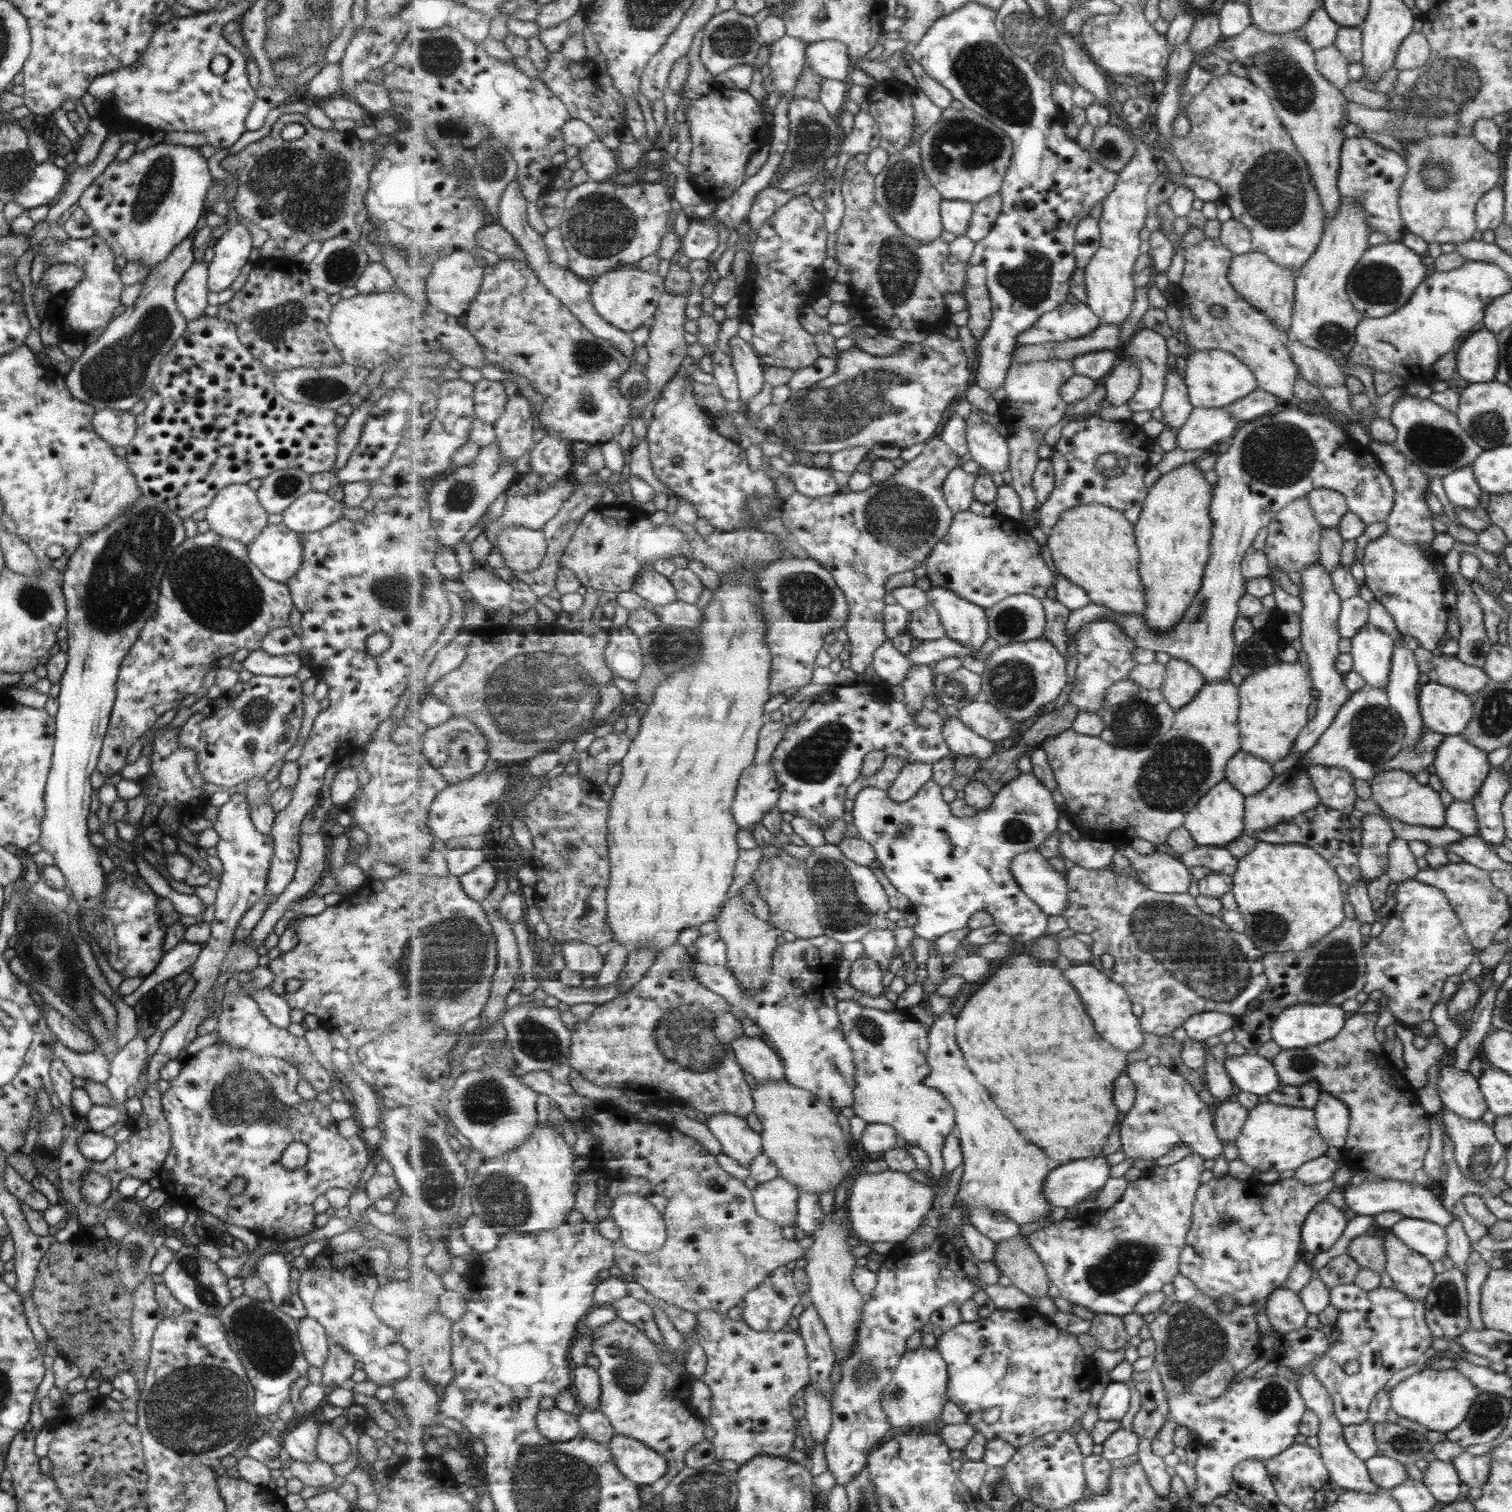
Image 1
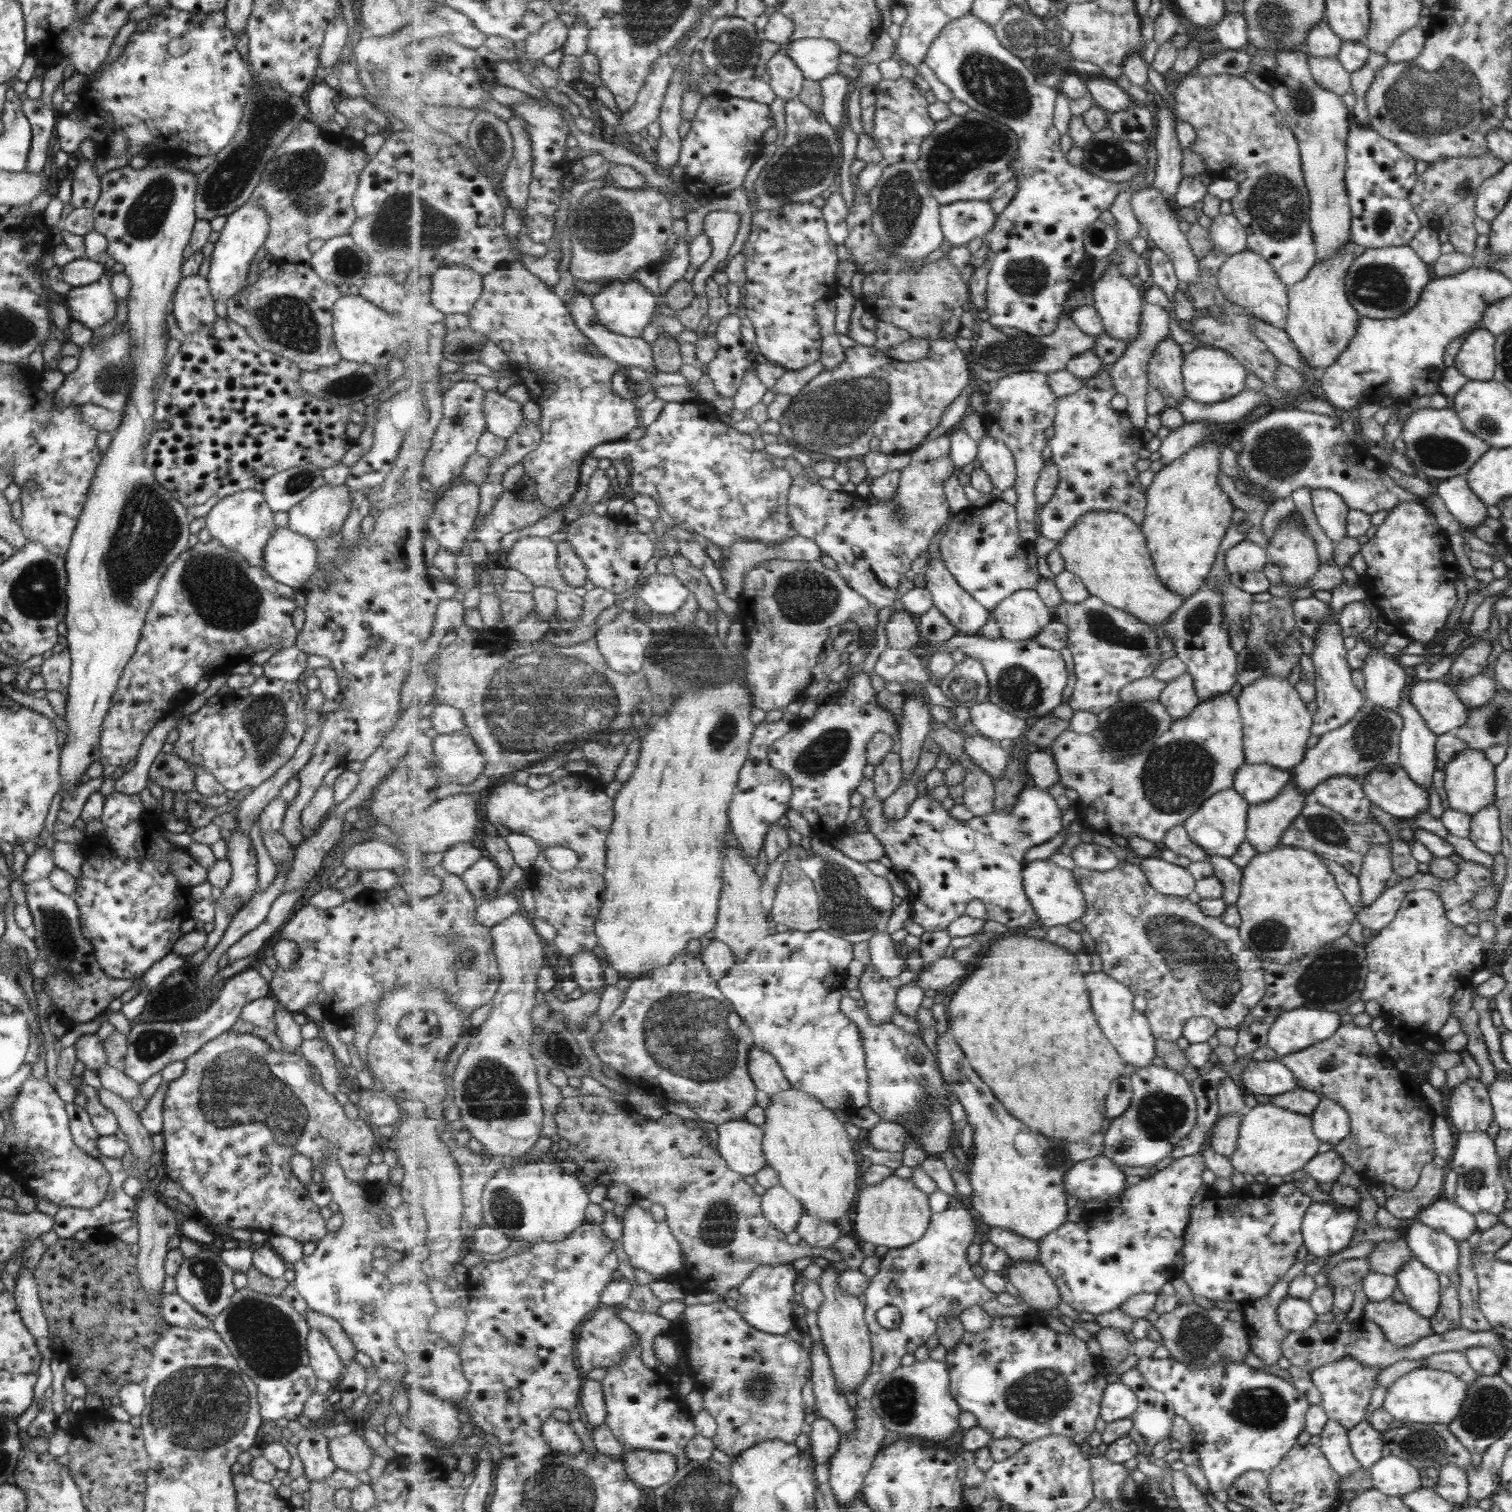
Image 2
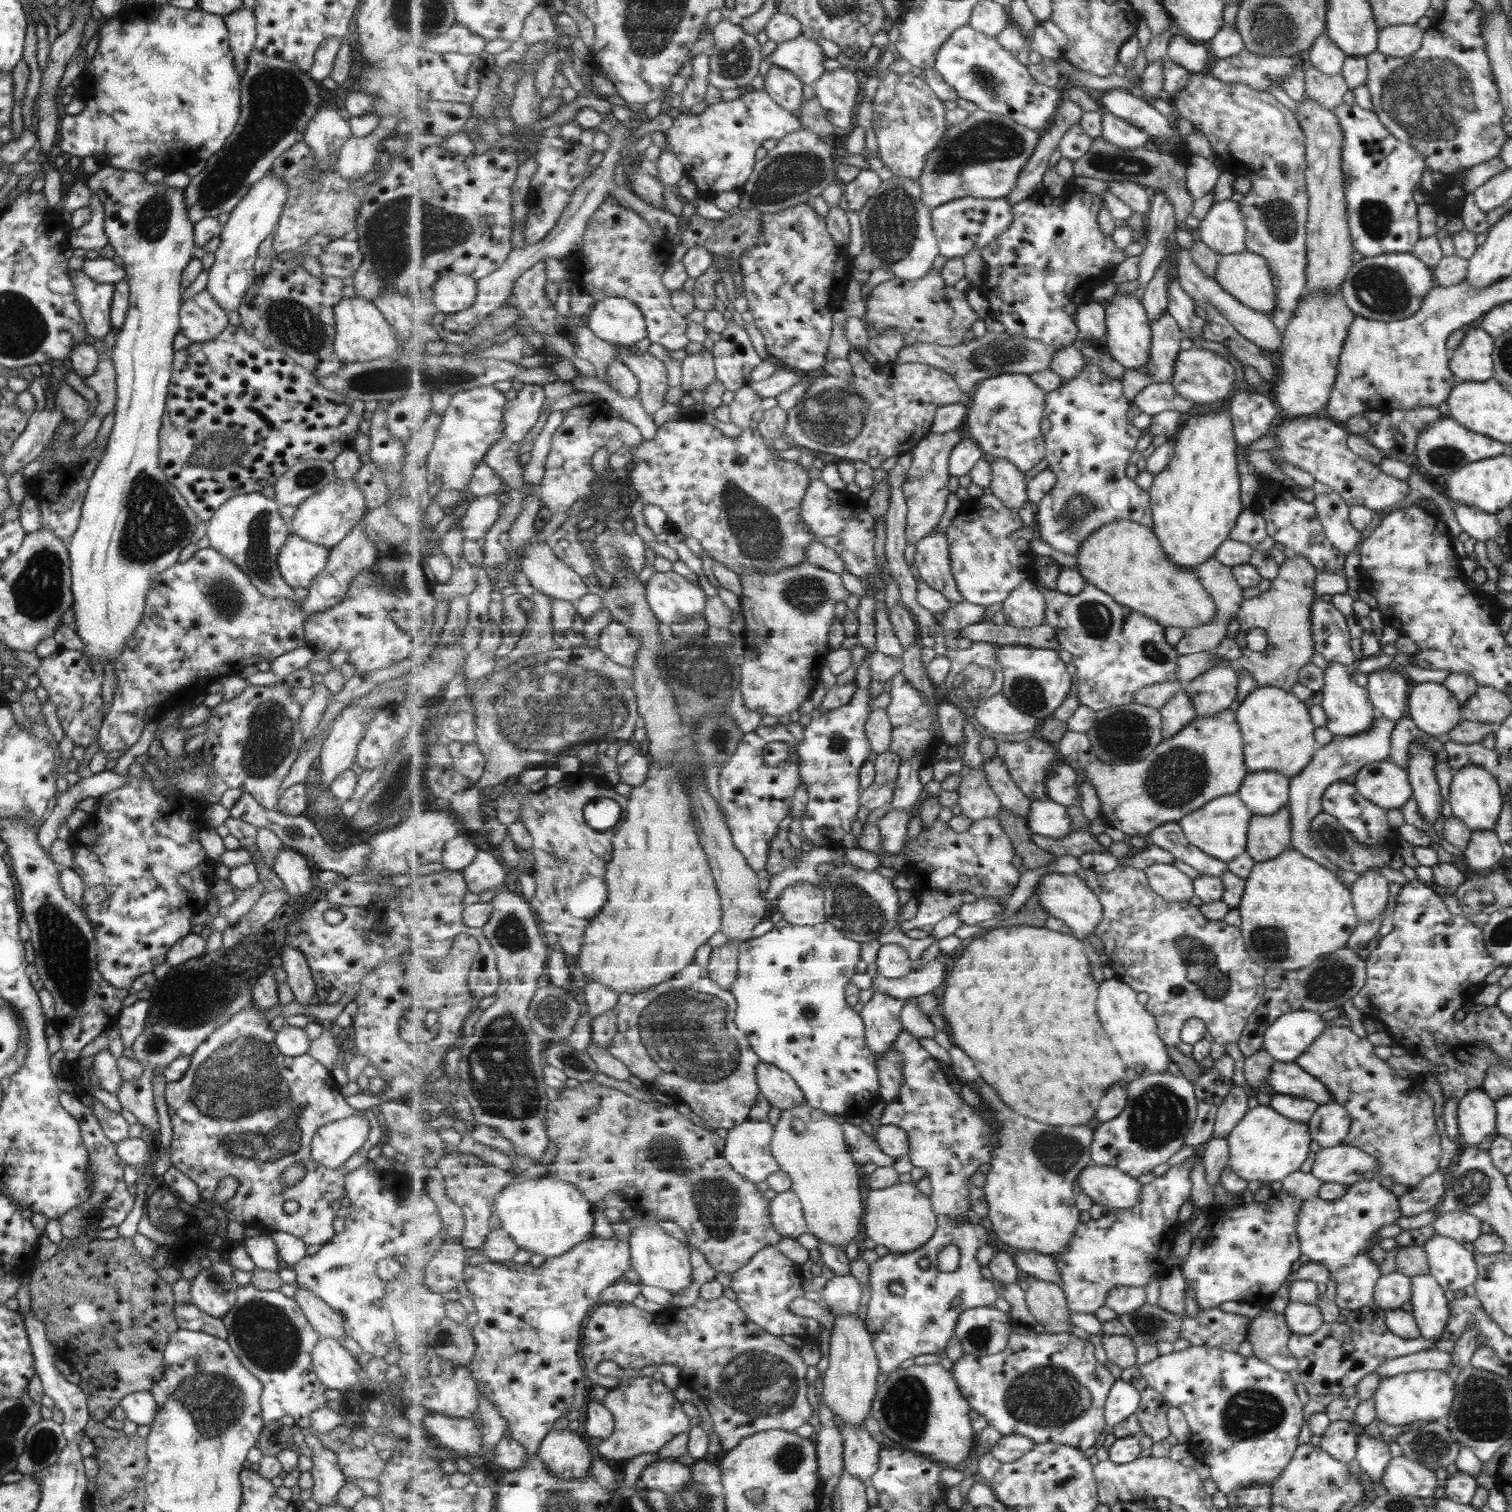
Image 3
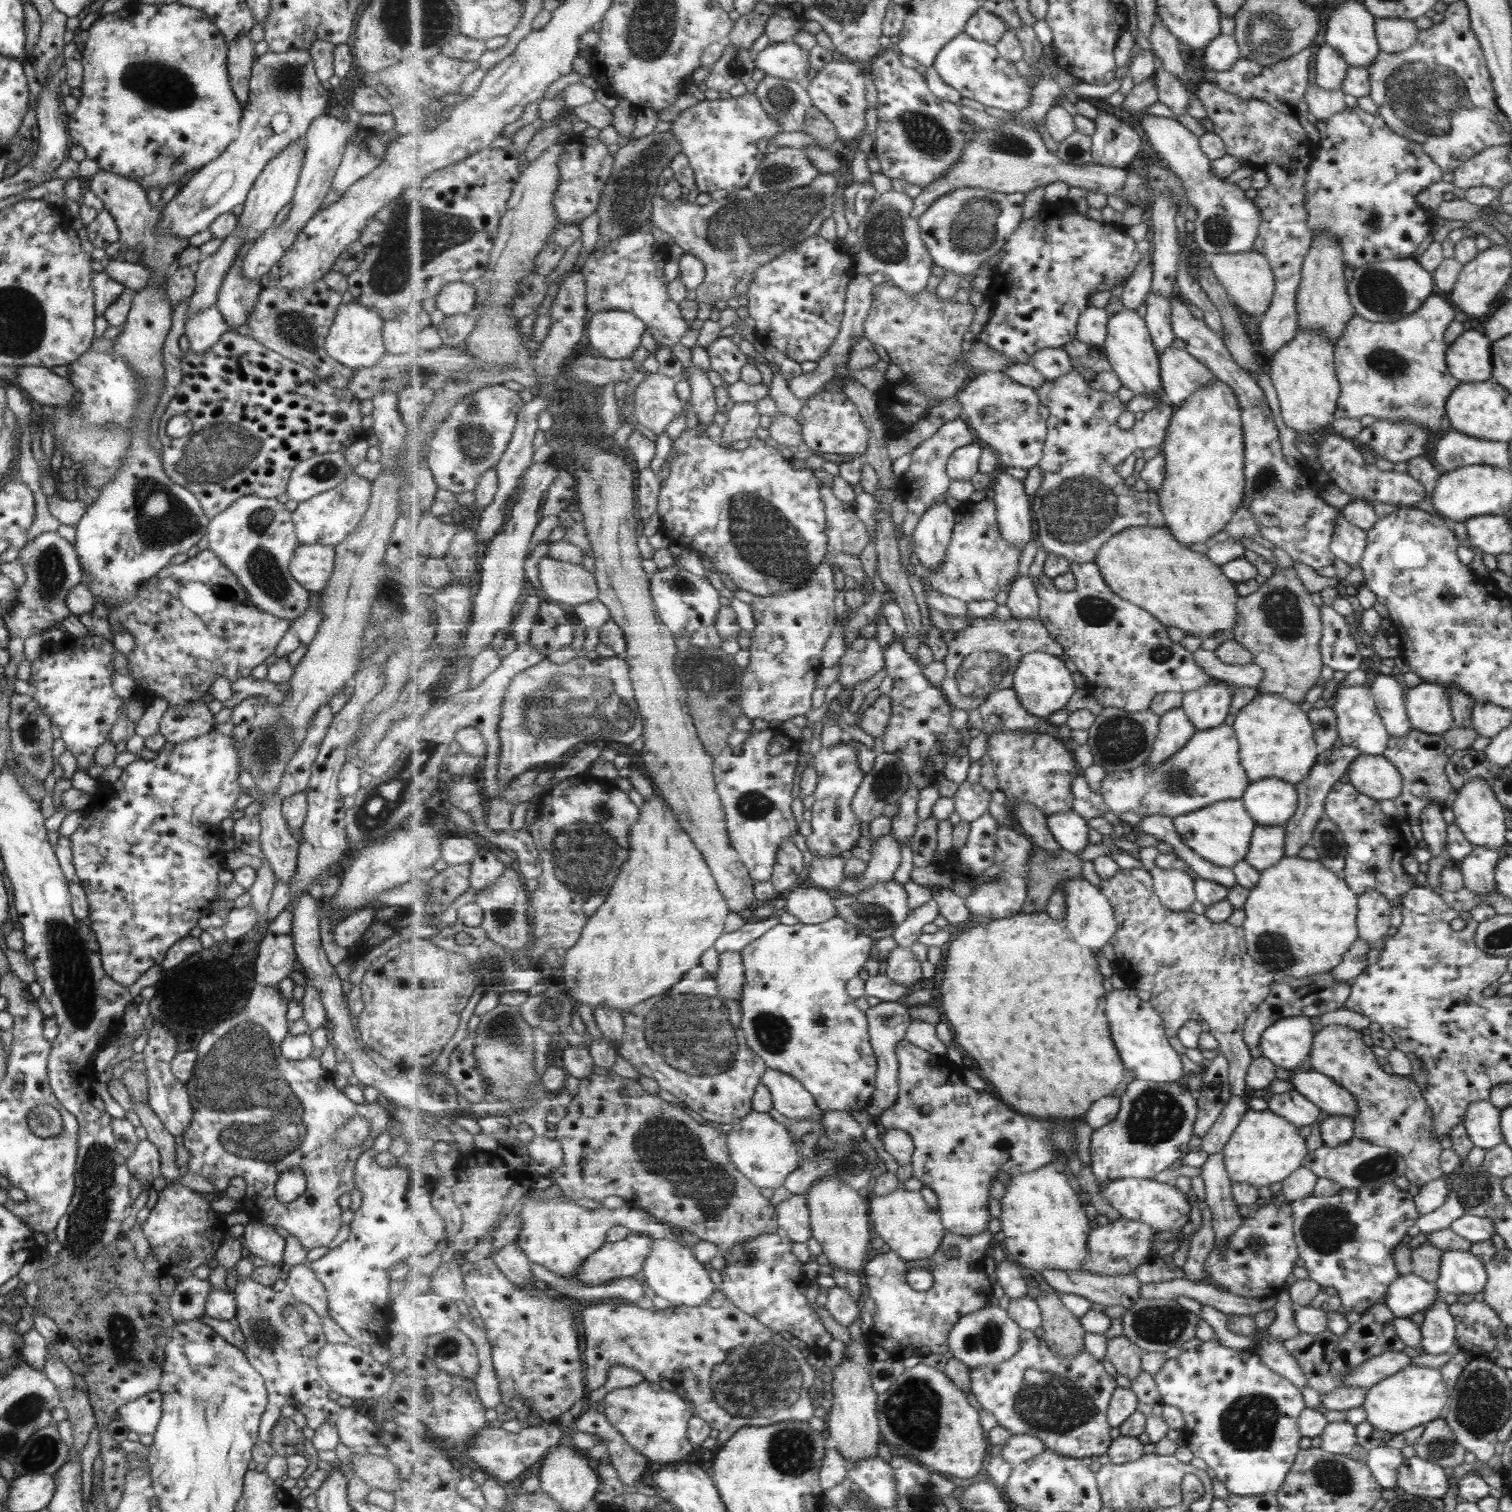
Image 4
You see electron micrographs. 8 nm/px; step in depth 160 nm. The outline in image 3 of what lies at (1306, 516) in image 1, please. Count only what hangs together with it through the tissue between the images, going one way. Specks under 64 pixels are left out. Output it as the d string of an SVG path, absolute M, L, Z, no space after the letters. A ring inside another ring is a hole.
M1286 551L1286 560L1278 564L1278 571L1270 580L1267 591L1259 596L1243 599L1237 610L1238 631L1233 636L1240 647L1240 656L1235 660L1243 666L1258 687L1275 687L1284 691L1297 682L1297 671L1303 664L1309 663L1315 652L1309 624L1309 609L1314 596L1314 576L1316 570L1301 555ZM1250 628L1261 628L1265 631L1266 647L1263 652L1247 649L1245 634Z

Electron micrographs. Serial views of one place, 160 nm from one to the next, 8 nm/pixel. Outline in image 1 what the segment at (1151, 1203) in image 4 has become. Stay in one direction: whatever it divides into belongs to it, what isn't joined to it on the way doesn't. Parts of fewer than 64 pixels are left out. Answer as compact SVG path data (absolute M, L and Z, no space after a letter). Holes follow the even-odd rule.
M1103 1154L1097 1158L1083 1158L1070 1163L1063 1163L1055 1170L1052 1170L1045 1181L1045 1197L1051 1201L1051 1205L1056 1208L1073 1207L1076 1204L1088 1199L1089 1193L1100 1191L1107 1180L1111 1178L1111 1166Z

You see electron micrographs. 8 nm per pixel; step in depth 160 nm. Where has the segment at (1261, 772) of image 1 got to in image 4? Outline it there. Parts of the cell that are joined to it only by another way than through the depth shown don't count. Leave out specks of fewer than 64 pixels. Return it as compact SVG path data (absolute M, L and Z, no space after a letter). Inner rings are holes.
M1263 778L1250 782L1240 801L1257 818L1257 825L1283 827L1296 807L1296 795L1293 785L1277 778Z

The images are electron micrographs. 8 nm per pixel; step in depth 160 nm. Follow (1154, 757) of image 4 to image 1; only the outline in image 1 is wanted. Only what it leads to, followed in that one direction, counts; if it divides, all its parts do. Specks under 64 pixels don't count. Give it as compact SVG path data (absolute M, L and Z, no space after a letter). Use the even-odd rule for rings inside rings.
M1172 657L1166 664L1166 669L1166 679L1160 689L1171 708L1179 712L1197 696L1205 678L1193 663L1188 663L1185 659Z

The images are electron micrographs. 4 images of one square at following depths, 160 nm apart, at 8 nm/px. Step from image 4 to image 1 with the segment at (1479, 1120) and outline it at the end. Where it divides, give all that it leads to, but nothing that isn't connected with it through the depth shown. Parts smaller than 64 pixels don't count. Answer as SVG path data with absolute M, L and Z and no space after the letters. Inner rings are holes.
M1443 1065L1436 1076L1437 1092L1443 1108L1467 1120L1477 1120L1487 1109L1478 1082L1468 1072Z

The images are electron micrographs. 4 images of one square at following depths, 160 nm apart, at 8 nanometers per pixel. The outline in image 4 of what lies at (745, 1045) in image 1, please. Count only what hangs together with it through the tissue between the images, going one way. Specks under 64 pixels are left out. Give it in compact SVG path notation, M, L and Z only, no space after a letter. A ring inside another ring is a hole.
M768 1068L762 1082L769 1088L774 1100L774 1108L790 1122L821 1121L825 1111L803 1083L793 1075Z

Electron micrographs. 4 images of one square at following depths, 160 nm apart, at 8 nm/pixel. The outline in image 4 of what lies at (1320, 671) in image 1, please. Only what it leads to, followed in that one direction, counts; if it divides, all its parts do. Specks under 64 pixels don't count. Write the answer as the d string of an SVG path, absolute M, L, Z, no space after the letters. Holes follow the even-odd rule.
M1366 686L1337 687L1334 690L1332 710L1337 722L1337 737L1344 746L1355 748L1363 754L1382 755L1387 748L1390 735L1381 723L1381 718L1375 711L1373 699Z

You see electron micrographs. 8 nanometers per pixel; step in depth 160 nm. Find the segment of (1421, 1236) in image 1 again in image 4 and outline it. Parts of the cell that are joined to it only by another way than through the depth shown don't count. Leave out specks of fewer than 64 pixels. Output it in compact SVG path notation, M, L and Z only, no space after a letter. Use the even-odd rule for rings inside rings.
M1443 1250L1439 1262L1439 1276L1434 1285L1441 1293L1474 1294L1485 1286L1487 1274L1479 1258L1468 1251Z

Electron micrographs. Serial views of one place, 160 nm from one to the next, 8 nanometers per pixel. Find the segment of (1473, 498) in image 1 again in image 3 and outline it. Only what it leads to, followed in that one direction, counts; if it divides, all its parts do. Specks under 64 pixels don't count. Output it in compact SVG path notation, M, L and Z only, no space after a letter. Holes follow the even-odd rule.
M1451 504L1453 516L1457 520L1461 530L1471 538L1479 542L1495 541L1501 547L1509 541L1509 534L1495 520L1495 515L1487 514L1473 508L1473 506L1463 506L1463 504Z

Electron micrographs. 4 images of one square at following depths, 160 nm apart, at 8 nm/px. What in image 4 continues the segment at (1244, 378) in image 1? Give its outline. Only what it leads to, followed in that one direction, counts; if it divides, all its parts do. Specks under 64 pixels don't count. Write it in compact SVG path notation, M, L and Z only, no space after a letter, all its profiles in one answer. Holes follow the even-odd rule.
M1173 346L1165 349L1160 354L1161 381L1166 392L1166 400L1174 407L1185 404L1195 393L1200 392L1202 386L1208 384L1215 378L1208 368L1199 359L1192 355L1187 349L1179 350Z

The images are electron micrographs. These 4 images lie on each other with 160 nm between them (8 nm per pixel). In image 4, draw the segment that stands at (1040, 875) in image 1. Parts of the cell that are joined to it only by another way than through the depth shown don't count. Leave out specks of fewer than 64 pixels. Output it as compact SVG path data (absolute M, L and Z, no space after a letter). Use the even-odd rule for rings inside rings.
M1084 878L1067 879L1066 885L1066 919L1068 920L1068 929L1073 930L1073 936L1081 946L1089 946L1091 950L1101 949L1111 937L1116 934L1119 921L1116 917L1116 911L1108 896L1101 892L1100 888L1091 884Z

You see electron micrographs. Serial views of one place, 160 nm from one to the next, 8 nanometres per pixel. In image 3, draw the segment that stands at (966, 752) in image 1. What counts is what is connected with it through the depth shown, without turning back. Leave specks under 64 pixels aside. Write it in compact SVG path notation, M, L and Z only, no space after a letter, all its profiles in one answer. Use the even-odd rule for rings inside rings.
M996 755L985 759L982 766L988 776L989 785L1000 797L1002 806L1028 822L1033 800L1027 797L1012 780L1005 762Z

